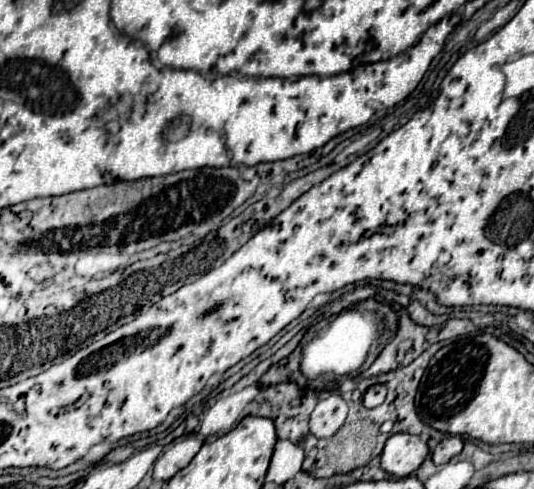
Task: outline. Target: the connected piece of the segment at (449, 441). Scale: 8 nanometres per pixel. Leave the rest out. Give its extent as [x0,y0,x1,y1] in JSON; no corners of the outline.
[433,436,463,466]

